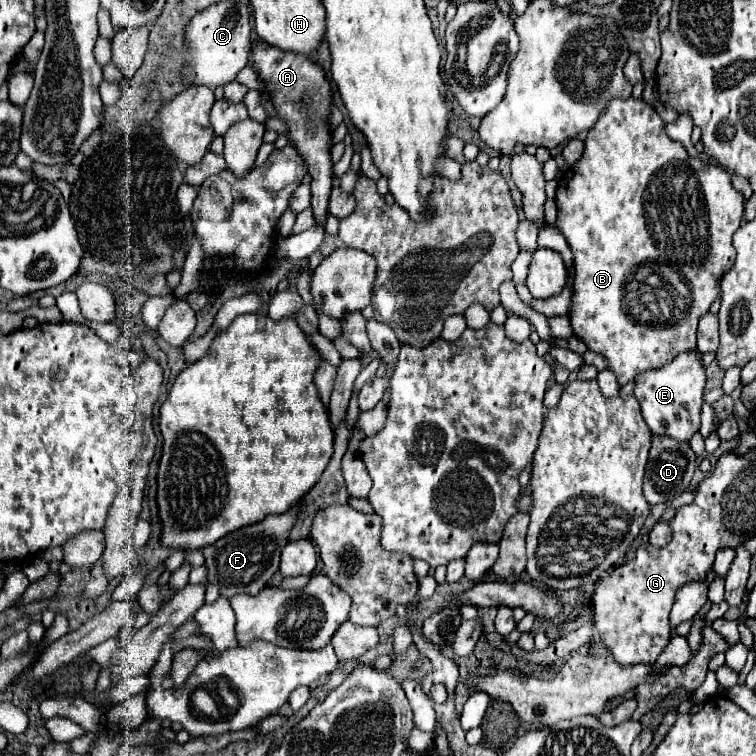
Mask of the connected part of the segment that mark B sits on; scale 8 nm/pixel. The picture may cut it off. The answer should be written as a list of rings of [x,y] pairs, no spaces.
[[[634,98],[610,100],[606,110],[600,114],[598,122],[586,136],[582,158],[564,174],[556,190],[558,218],[552,226],[570,244],[574,252],[574,270],[576,270],[576,280],[572,284],[572,304],[570,304],[572,308],[568,312],[570,324],[572,324],[574,336],[580,338],[588,346],[588,350],[600,354],[606,360],[608,370],[614,372],[620,386],[626,386],[628,382],[636,380],[640,374],[648,370],[660,370],[664,364],[670,364],[678,354],[696,348],[694,332],[696,332],[698,318],[704,316],[710,304],[720,298],[720,282],[736,260],[732,234],[738,230],[744,216],[744,196],[742,192],[734,190],[730,182],[730,174],[722,166],[712,166],[702,162],[700,158],[692,158],[680,142],[670,140],[662,130],[664,130],[662,118],[656,114],[654,108],[648,108],[648,104],[644,104],[642,100],[634,100]]]

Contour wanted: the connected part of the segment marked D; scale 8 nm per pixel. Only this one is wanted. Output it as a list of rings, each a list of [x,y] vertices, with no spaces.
[[[652,436],[652,450],[646,464],[646,476],[644,476],[644,496],[648,504],[660,504],[670,502],[678,494],[686,492],[694,474],[696,454],[690,448],[690,442],[680,442],[670,436]]]

